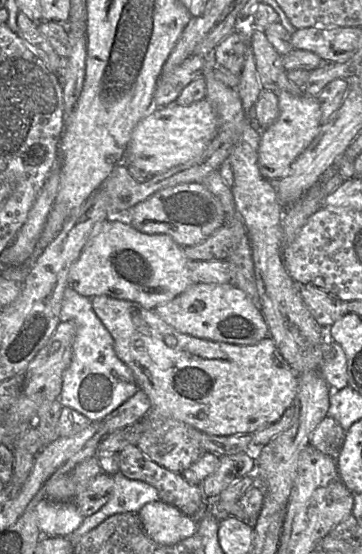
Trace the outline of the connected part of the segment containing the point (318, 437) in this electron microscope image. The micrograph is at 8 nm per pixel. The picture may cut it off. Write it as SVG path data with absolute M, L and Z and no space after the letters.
M326 416L310 436L310 444L337 460L346 438L346 431L332 417Z

